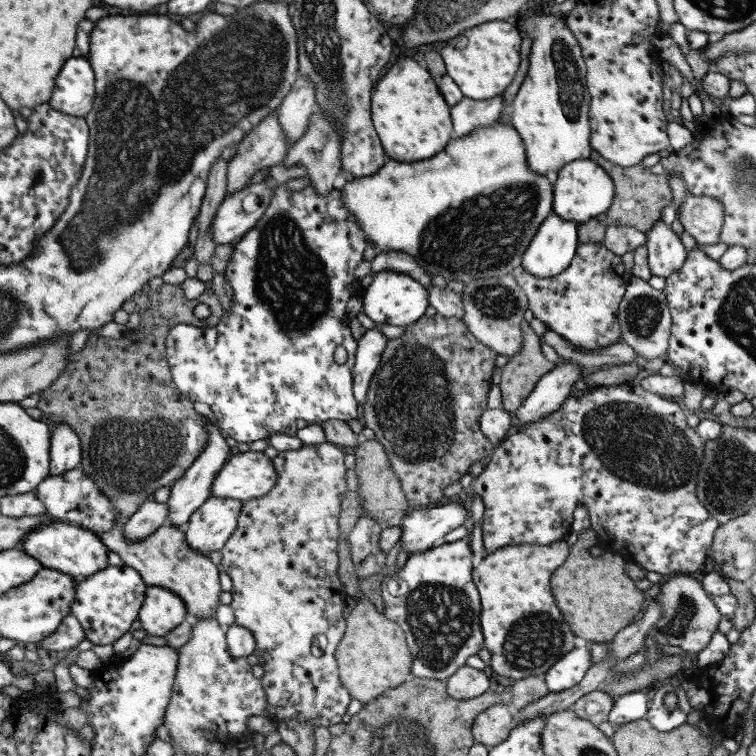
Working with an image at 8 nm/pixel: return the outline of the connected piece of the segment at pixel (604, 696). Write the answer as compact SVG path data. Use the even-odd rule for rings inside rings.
M604 690L590 692L579 698L572 710L582 720L589 720L607 736L614 736L618 725L609 721L609 714L615 698Z

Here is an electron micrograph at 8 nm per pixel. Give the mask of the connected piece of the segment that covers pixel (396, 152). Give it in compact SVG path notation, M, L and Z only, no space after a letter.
M414 60L396 62L376 84L372 94L372 122L384 144L384 150L394 160L416 162L438 154L452 136L450 106L440 94L434 78Z

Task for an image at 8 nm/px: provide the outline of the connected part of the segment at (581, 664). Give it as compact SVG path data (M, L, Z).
M587 646L574 647L545 673L545 681L550 692L567 691L575 687L591 668L591 652Z

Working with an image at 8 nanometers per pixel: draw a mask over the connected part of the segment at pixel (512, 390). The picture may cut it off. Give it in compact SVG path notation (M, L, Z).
M525 319L521 322L521 331L523 332L522 348L518 354L509 357L508 363L502 368L501 382L499 384L502 391L501 407L508 412L514 412L517 408L520 408L532 393L532 389L536 386L540 377L555 367L555 362L547 360L542 354L542 341Z

